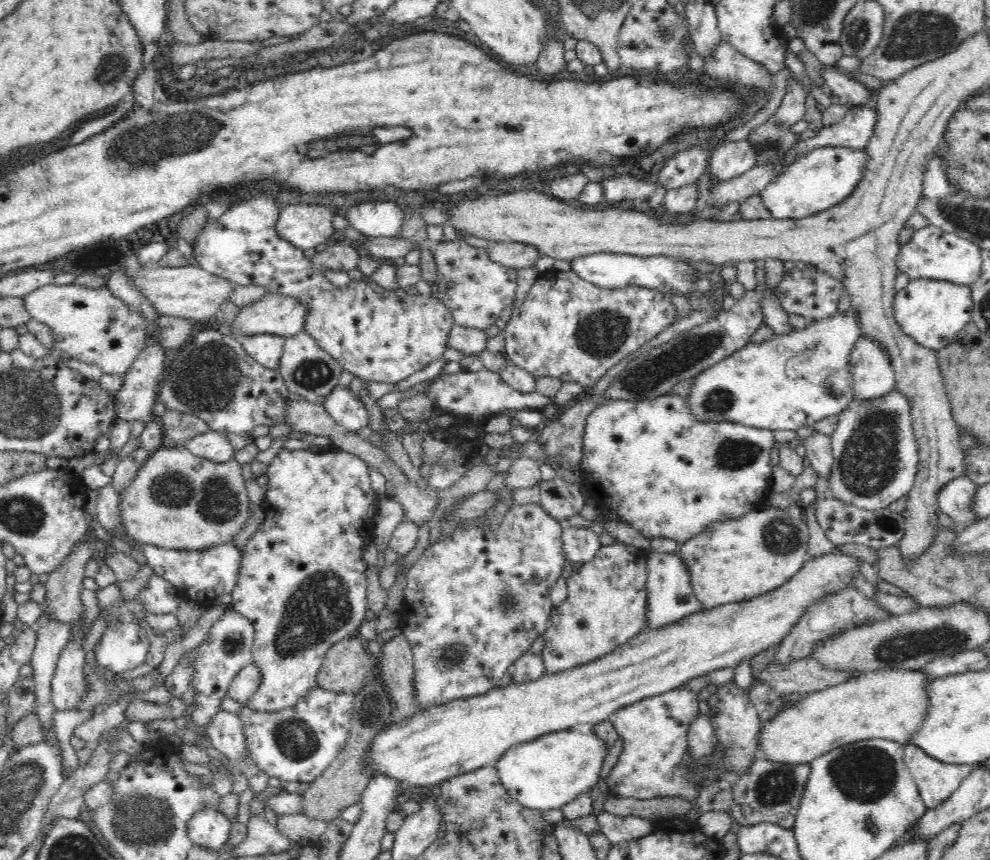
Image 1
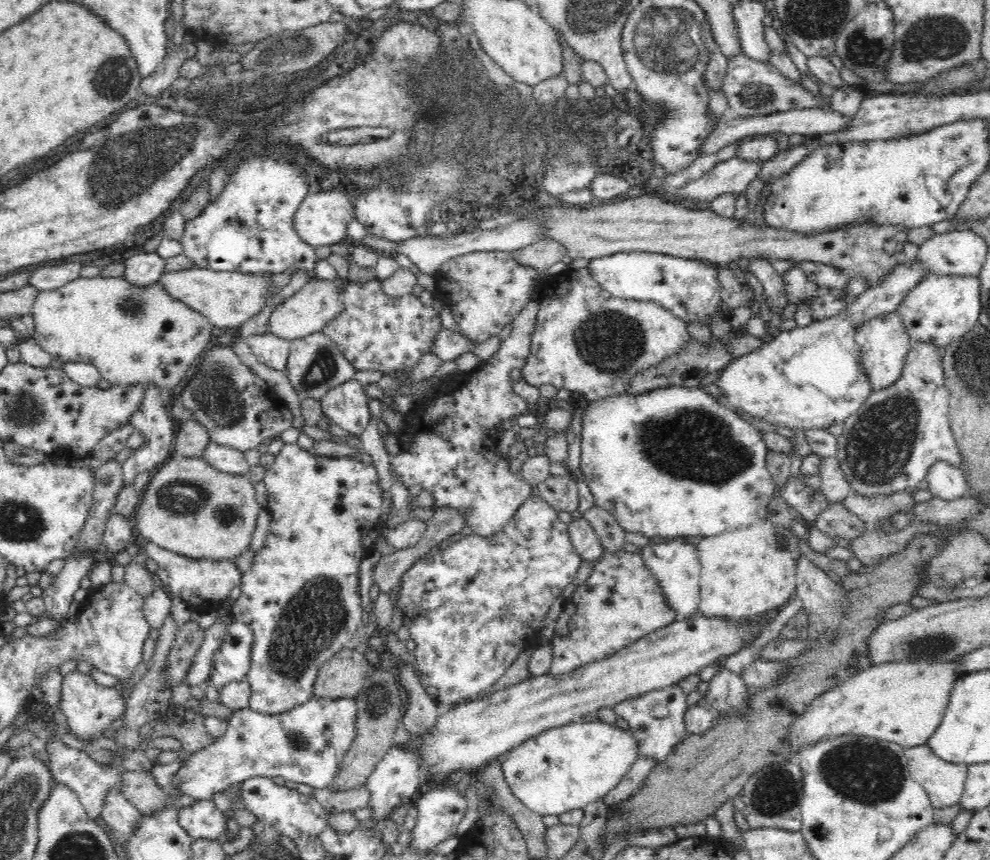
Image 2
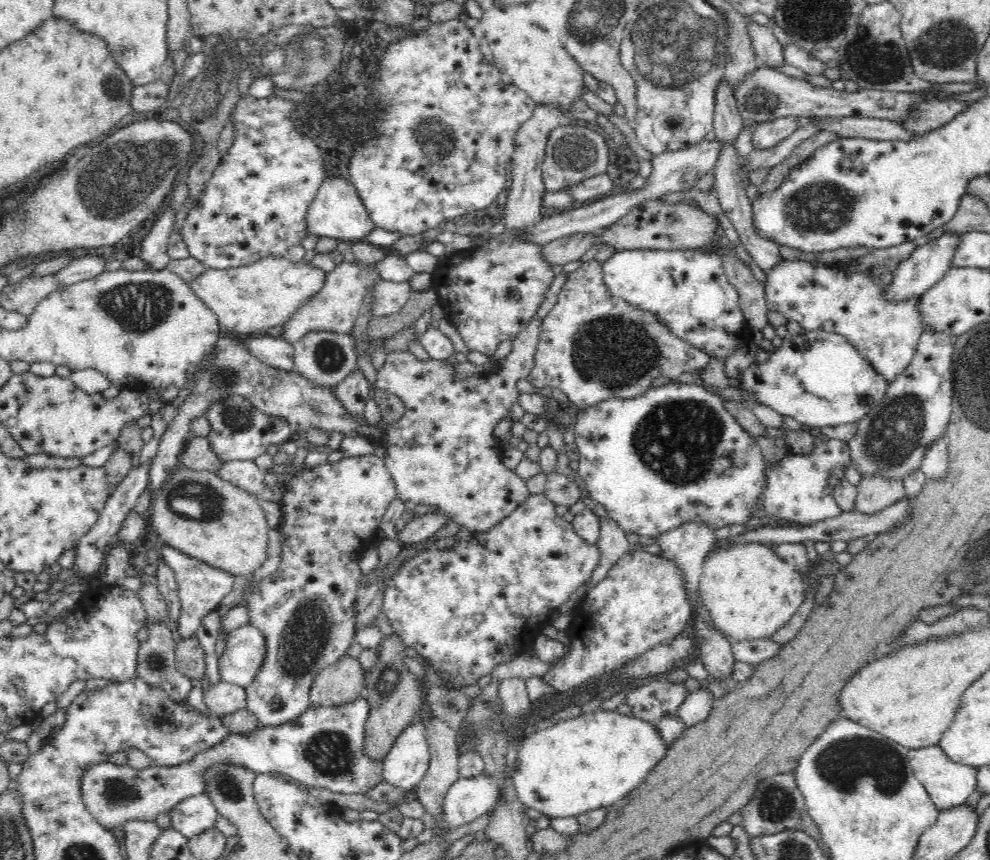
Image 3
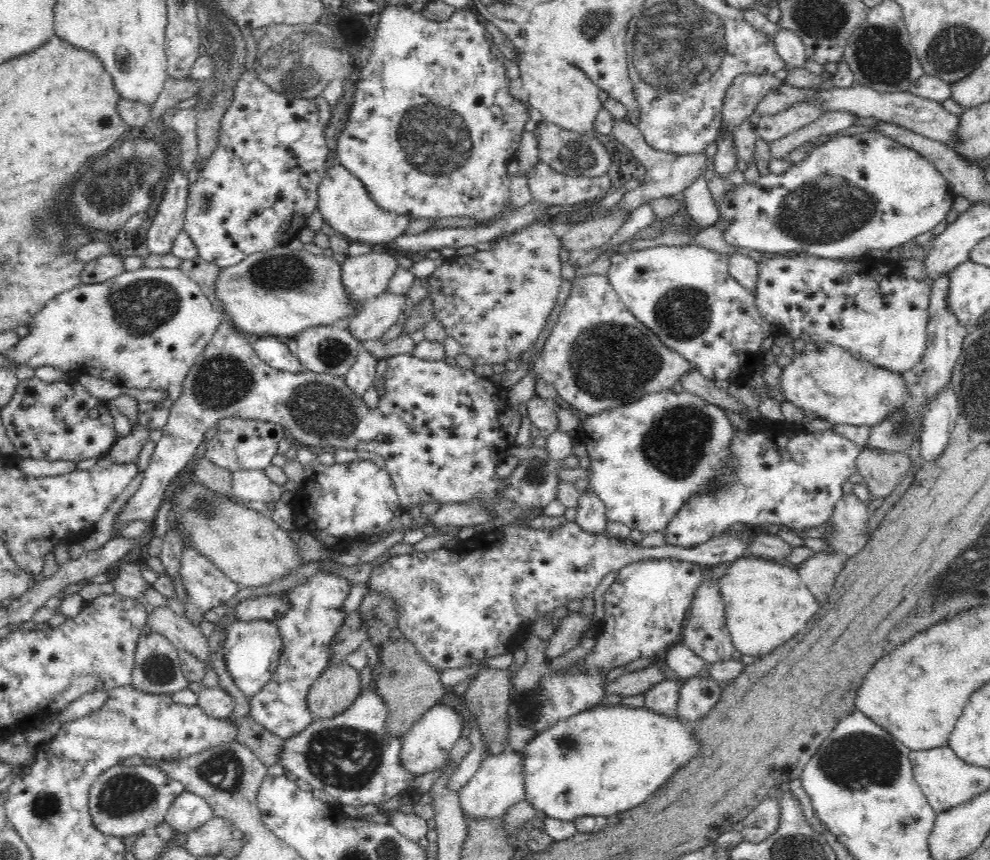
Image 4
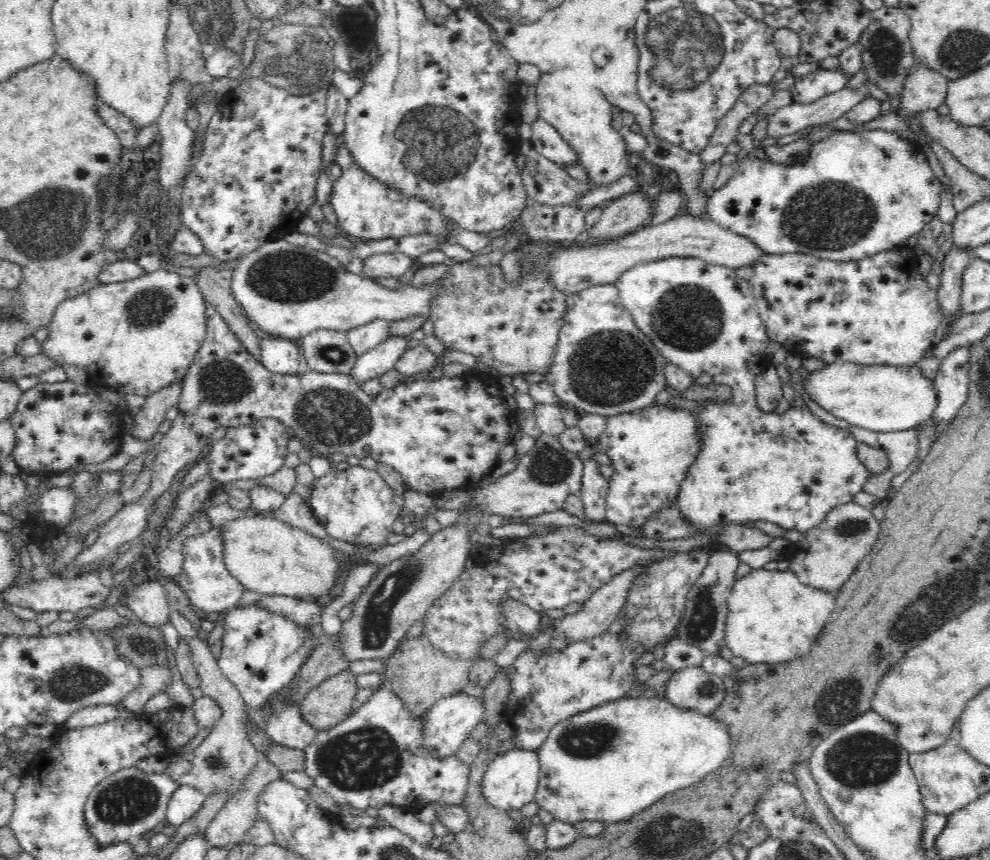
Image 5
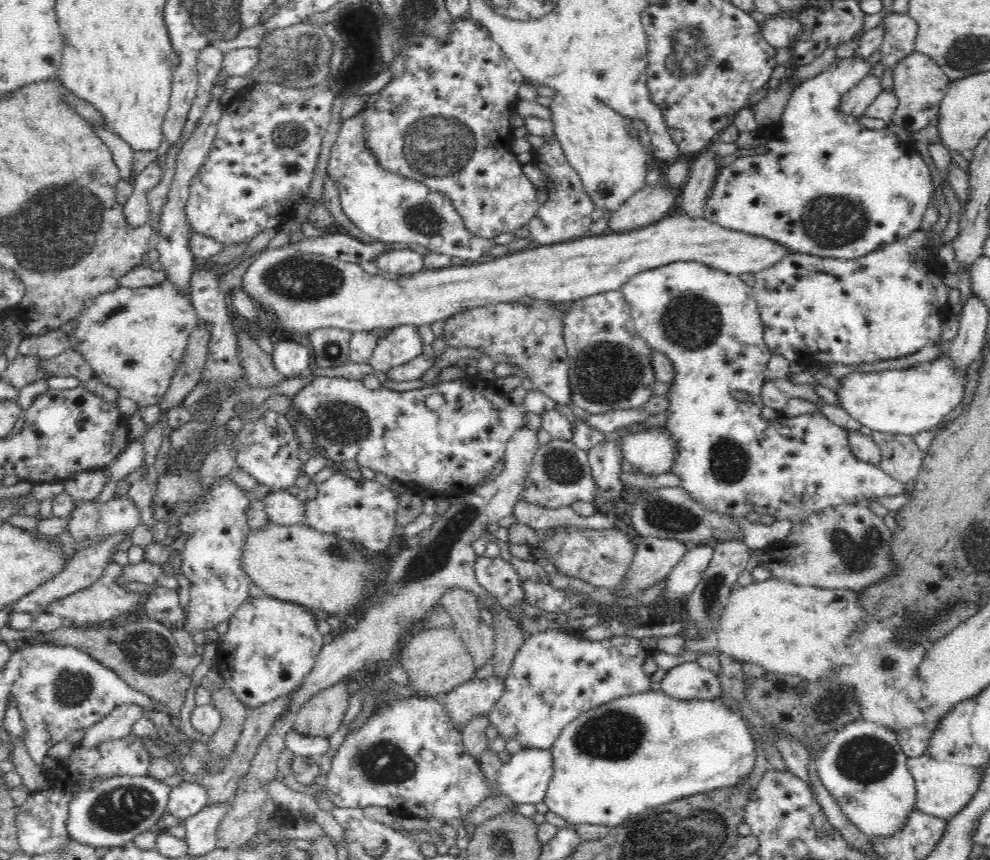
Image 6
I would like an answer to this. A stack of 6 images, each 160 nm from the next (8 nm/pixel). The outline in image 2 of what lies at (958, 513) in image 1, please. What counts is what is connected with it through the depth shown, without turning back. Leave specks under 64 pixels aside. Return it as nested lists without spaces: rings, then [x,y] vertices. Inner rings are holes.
[[[939,461],[934,464],[925,476],[926,486],[933,497],[951,501],[966,496],[968,483],[965,472],[948,462]]]

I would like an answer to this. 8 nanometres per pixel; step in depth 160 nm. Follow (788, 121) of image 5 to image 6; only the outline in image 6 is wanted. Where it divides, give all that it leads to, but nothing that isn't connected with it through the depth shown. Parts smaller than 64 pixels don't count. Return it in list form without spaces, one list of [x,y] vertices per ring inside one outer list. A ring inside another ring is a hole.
[[[874,75],[865,76],[854,88],[851,88],[840,102],[840,111],[848,115],[860,117],[874,102],[874,99],[882,92],[880,77]]]

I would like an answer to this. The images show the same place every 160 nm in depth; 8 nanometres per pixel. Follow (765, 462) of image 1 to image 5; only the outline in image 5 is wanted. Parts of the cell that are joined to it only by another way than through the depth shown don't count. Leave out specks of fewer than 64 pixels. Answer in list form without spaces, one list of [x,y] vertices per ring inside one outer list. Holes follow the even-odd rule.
[[[665,405],[642,408],[634,412],[624,412],[608,417],[605,430],[597,438],[599,452],[608,455],[612,461],[614,475],[610,478],[610,488],[606,496],[605,521],[614,525],[624,524],[640,528],[661,508],[677,502],[680,485],[683,483],[690,466],[702,448],[699,435],[699,422],[695,410],[670,409]]]

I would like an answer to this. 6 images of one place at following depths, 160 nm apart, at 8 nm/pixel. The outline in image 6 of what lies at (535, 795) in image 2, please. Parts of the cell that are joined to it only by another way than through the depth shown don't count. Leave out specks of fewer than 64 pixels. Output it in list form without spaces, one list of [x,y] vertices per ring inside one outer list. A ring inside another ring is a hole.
[[[652,689],[635,695],[621,696],[602,704],[598,708],[591,708],[583,712],[576,720],[572,720],[570,724],[562,728],[560,736],[556,738],[554,746],[550,748],[550,753],[552,753],[552,777],[548,788],[546,788],[545,804],[548,805],[550,812],[572,825],[618,826],[618,824],[626,822],[630,816],[638,816],[648,808],[656,808],[656,806],[662,806],[662,804],[668,804],[668,802],[674,802],[674,800],[680,800],[680,798],[696,796],[696,794],[702,794],[702,792],[744,784],[744,782],[747,782],[748,776],[752,774],[754,766],[756,766],[756,742],[754,742],[752,731],[748,728],[746,721],[740,717],[740,714],[734,713],[731,707],[726,706],[722,698],[680,700],[666,695],[662,690],[653,691]]]

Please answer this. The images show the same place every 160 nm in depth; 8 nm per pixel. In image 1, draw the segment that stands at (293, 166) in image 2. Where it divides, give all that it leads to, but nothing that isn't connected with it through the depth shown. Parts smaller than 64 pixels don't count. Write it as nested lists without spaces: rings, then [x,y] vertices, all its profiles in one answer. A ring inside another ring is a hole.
[[[260,190],[249,200],[230,205],[217,219],[209,218],[193,244],[193,253],[199,267],[206,272],[228,279],[234,286],[257,284],[265,286],[269,293],[292,296],[308,307],[304,332],[310,334],[325,352],[341,366],[365,382],[396,384],[424,370],[430,363],[442,358],[448,350],[448,336],[454,326],[450,309],[434,295],[416,293],[410,295],[400,287],[385,289],[370,278],[369,282],[352,279],[343,289],[334,286],[322,271],[312,267],[304,251],[294,247],[276,231],[280,216],[280,202],[270,190]]]

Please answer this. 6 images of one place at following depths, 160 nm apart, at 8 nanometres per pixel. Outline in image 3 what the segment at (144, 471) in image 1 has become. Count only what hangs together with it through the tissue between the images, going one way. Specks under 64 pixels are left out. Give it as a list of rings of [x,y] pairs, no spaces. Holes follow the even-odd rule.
[[[178,468],[153,495],[146,518],[164,544],[232,576],[251,578],[268,558],[269,526],[259,498],[212,472]]]

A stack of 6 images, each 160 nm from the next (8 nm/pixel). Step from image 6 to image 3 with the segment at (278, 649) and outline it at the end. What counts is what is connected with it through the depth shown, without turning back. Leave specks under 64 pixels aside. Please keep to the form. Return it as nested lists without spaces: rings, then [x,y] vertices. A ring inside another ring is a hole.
[[[248,624],[230,631],[219,658],[220,680],[243,689],[252,684],[266,656],[266,637]]]

